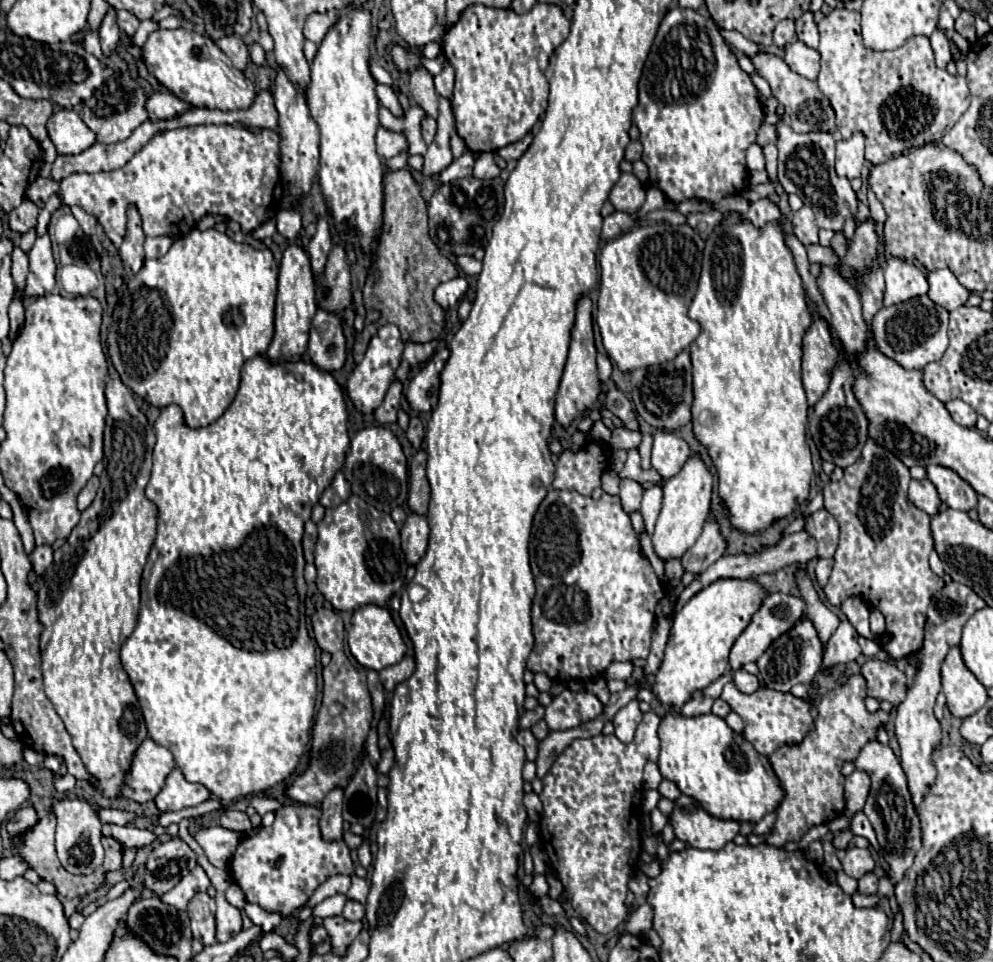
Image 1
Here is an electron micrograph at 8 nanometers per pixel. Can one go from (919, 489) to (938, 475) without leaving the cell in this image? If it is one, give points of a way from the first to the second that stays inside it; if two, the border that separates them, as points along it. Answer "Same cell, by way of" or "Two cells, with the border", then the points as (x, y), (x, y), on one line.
Two cells, with the border (927, 477), (928, 480), (932, 482), (934, 486), (936, 486), (937, 493), (940, 495), (941, 501), (946, 505), (946, 507)

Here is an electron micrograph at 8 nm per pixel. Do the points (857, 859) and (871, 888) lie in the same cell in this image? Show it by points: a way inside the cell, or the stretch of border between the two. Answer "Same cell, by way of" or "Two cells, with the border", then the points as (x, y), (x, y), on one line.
Two cells, with the border (858, 881), (860, 878), (864, 877), (864, 874), (876, 871)

